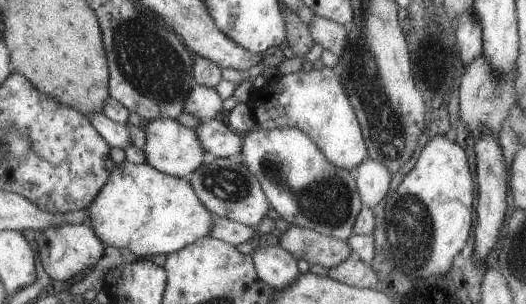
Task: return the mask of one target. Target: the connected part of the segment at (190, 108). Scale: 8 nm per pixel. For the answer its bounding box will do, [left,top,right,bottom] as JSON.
[183,85,222,121]

